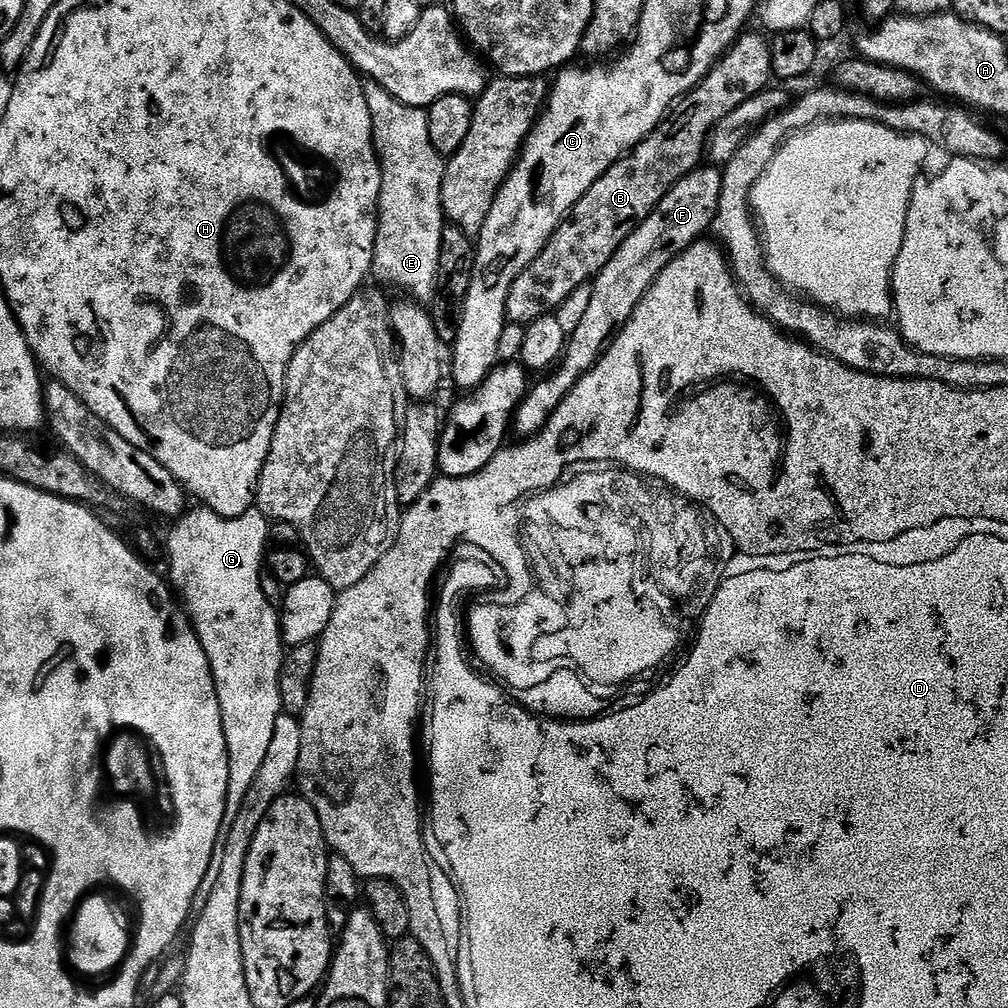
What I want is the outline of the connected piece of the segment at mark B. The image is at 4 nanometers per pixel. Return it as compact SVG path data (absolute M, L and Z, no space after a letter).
M745 31L733 41L710 72L675 102L668 115L641 144L621 156L619 162L610 166L610 170L606 170L606 174L602 174L602 178L598 178L598 182L594 182L594 186L590 186L590 190L582 194L582 198L572 207L572 211L557 226L556 233L552 235L550 242L546 242L538 258L534 258L534 262L530 262L530 266L526 266L526 270L522 270L522 274L518 274L518 278L510 286L510 294L506 298L507 323L530 325L539 316L547 316L559 310L566 302L566 298L574 294L574 290L578 290L578 286L595 281L606 266L606 262L614 258L622 242L630 238L632 231L653 212L658 202L662 202L662 198L666 198L669 190L686 174L701 167L706 156L708 137L715 124L773 83L772 46L769 37L759 36L758 33L750 31Z

